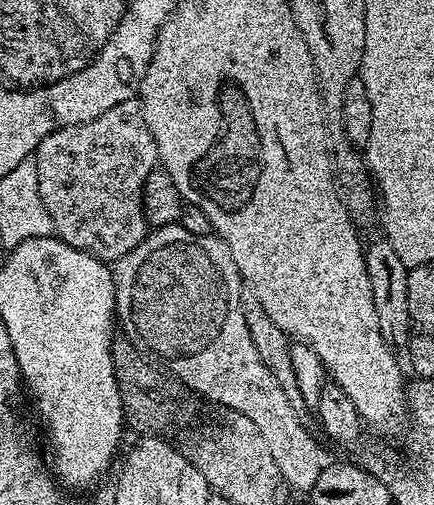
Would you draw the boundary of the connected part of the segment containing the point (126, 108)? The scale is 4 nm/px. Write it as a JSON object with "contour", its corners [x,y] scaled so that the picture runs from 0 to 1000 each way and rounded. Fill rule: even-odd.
{"contour":[[[320,192],[281,198],[263,206],[263,214],[244,214],[244,222],[221,228],[217,238],[124,259],[97,277],[78,311],[88,333],[88,380],[106,420],[115,424],[127,469],[249,523],[318,491],[318,483],[341,469],[346,450],[332,426],[327,376],[336,349],[362,335],[364,315],[355,269],[346,269]]]}

